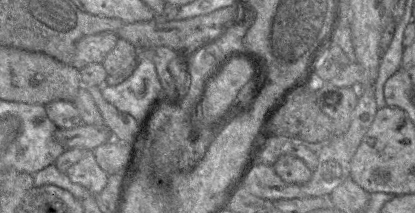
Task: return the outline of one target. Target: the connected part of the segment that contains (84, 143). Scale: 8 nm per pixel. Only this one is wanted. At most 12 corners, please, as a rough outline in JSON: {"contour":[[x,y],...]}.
{"contour":[[88,124],[57,129],[66,150],[93,151],[113,138],[105,127]]}

